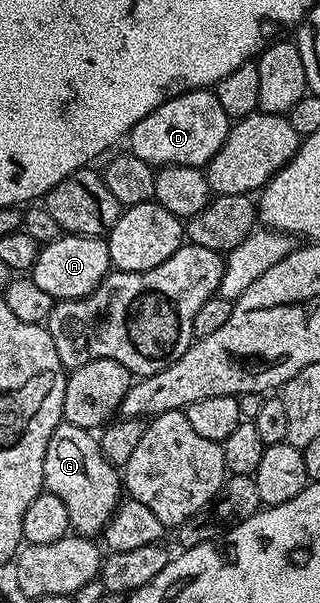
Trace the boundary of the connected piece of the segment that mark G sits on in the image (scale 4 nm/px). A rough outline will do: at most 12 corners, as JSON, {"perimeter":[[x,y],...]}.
{"perimeter":[[60,424],[47,442],[47,491],[69,526],[104,533],[123,480],[90,429]]}

